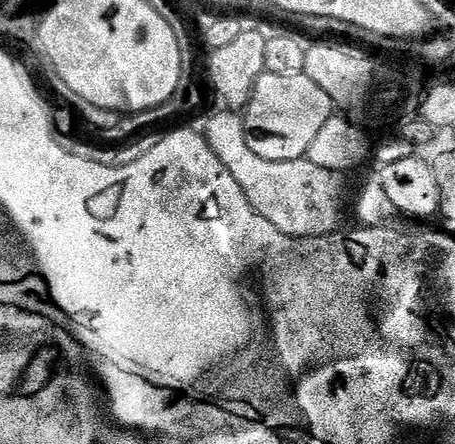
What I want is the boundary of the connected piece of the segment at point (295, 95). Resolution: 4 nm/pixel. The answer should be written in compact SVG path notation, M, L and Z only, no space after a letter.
M265 71L256 82L254 93L246 103L244 111L241 113L242 129L244 138L248 142L248 147L260 158L268 158L272 162L284 162L285 160L300 160L305 157L308 146L312 144L312 137L320 126L332 115L332 101L320 86L307 76L305 72L300 74L272 74Z

